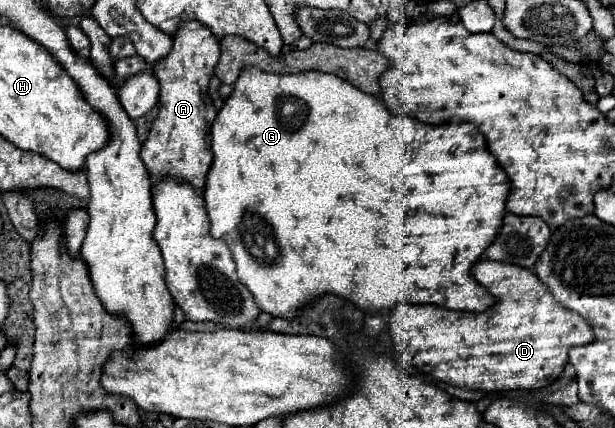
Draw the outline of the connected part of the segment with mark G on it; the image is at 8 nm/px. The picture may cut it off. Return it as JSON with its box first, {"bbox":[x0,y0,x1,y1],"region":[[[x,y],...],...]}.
{"bbox":[204,68,510,318],"region":[[[244,68],[242,74],[238,76],[236,84],[234,84],[234,90],[232,94],[224,100],[224,106],[218,110],[216,114],[216,120],[212,124],[212,152],[214,152],[214,160],[212,160],[212,166],[208,170],[208,176],[206,176],[206,188],[204,188],[204,204],[206,204],[206,212],[208,212],[208,218],[210,218],[210,234],[214,238],[222,238],[230,252],[232,252],[232,258],[236,262],[236,272],[238,272],[238,278],[240,282],[252,292],[254,296],[254,302],[258,304],[258,308],[262,312],[268,312],[272,316],[282,316],[282,318],[294,318],[298,308],[308,302],[310,298],[314,298],[316,294],[322,294],[322,292],[334,292],[350,302],[354,302],[360,310],[372,310],[372,312],[382,312],[382,310],[390,310],[394,308],[398,302],[414,302],[414,304],[434,304],[434,306],[440,306],[440,308],[446,308],[446,310],[460,310],[460,312],[480,312],[480,310],[486,310],[490,304],[494,304],[494,298],[486,292],[486,288],[482,288],[476,280],[472,280],[470,276],[470,268],[474,266],[474,262],[480,260],[482,252],[486,250],[486,244],[490,244],[490,240],[494,240],[494,232],[498,232],[498,224],[502,224],[502,216],[506,212],[506,192],[510,190],[510,182],[508,182],[508,176],[500,172],[498,168],[498,162],[494,160],[494,156],[488,154],[488,148],[486,148],[486,140],[484,136],[478,132],[478,128],[472,124],[472,122],[462,122],[462,124],[454,124],[454,122],[444,122],[444,124],[438,124],[438,126],[432,126],[432,124],[424,124],[420,120],[416,120],[414,116],[398,116],[398,114],[392,114],[384,102],[378,98],[378,96],[372,96],[372,94],[366,94],[358,88],[354,88],[350,82],[334,76],[334,74],[326,74],[326,72],[318,72],[318,70],[312,70],[312,72],[298,72],[298,74],[272,74],[272,72],[262,72],[258,68]]]}

